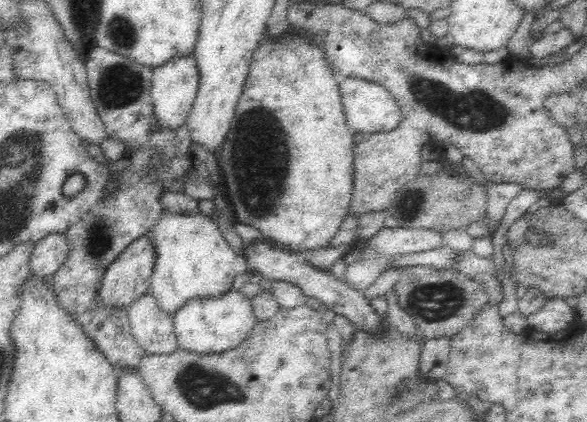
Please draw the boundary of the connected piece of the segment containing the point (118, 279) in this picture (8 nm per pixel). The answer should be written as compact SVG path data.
M146 234L131 242L118 255L118 258L115 258L114 262L107 266L102 274L102 280L98 284L96 299L106 309L126 309L129 304L149 292L152 268L154 268L154 245Z

